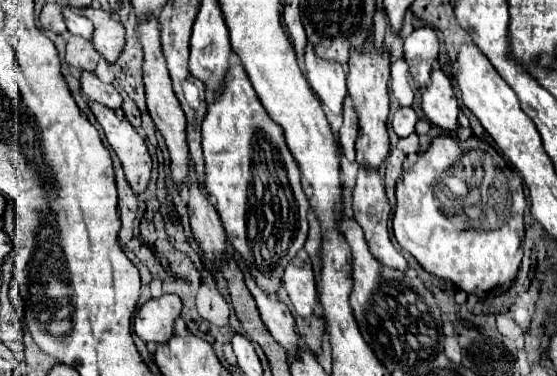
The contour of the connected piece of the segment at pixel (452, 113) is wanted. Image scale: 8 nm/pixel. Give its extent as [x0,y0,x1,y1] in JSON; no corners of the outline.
[421,71,459,131]

